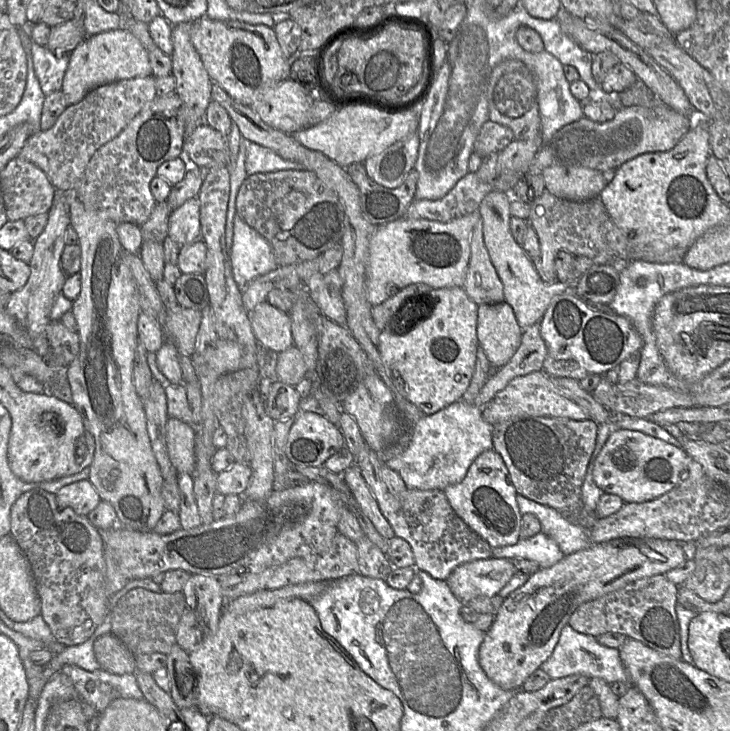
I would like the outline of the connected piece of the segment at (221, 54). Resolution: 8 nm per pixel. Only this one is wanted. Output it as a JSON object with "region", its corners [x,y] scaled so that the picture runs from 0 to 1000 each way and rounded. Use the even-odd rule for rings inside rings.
{"region":[[[278,23],[264,31],[262,57],[273,74],[288,108],[297,112],[322,138],[344,145],[379,114],[395,108],[401,79],[392,79],[379,55],[375,38],[344,34],[330,29],[300,29]]]}

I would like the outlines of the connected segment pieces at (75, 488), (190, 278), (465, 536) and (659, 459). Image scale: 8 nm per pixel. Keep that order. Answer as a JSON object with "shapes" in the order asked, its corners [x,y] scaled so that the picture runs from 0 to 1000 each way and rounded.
{"shapes":[[[[122,657],[89,663],[75,679],[82,694],[97,695],[112,706],[119,706],[138,685],[134,673]]],[[[248,375],[237,397],[248,420],[275,425],[288,415],[279,376]]],[[[505,611],[501,613],[501,617],[496,618],[490,628],[490,640],[516,685],[521,699],[538,722],[541,735],[552,736],[563,747],[570,780],[582,781],[596,792],[611,793],[618,782],[634,770],[653,765],[674,763],[674,750],[622,700],[607,672],[599,669],[573,670],[558,668],[552,674],[536,676],[522,653],[523,636],[522,622]]],[[[847,587],[834,595],[815,629],[812,657],[826,674],[842,676],[855,688],[890,685],[927,665],[941,629],[942,622],[932,610],[881,591]]]]}

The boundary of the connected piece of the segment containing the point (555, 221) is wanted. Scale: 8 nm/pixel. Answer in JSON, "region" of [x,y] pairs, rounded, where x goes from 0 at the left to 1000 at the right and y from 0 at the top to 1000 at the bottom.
{"region":[[[747,259],[725,282],[722,304],[734,317],[740,335],[738,349],[727,357],[744,386],[758,387],[763,383],[759,356],[767,342],[786,350],[803,350],[815,363],[840,357],[838,346],[823,317],[826,304],[836,295],[821,269],[784,275],[763,269]]]}

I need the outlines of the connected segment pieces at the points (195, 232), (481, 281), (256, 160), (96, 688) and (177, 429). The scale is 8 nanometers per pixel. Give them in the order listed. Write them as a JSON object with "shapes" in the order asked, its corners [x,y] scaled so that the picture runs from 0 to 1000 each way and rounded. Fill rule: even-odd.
{"shapes":[[[[271,268],[256,274],[234,291],[230,323],[247,341],[274,326],[274,278]]],[[[659,298],[648,309],[642,331],[644,353],[633,394],[653,417],[690,412],[688,386],[663,335]]],[[[344,194],[338,204],[336,231],[338,241],[384,233],[416,233],[408,222],[388,218],[375,207]]],[[[88,910],[84,915],[99,930],[111,959],[126,964],[134,975],[140,975],[160,955],[197,956],[182,921],[160,923],[140,915],[123,918],[104,910]]],[[[232,570],[227,579],[227,610],[232,628],[244,647],[263,648],[267,642],[267,588],[242,572]]]]}

